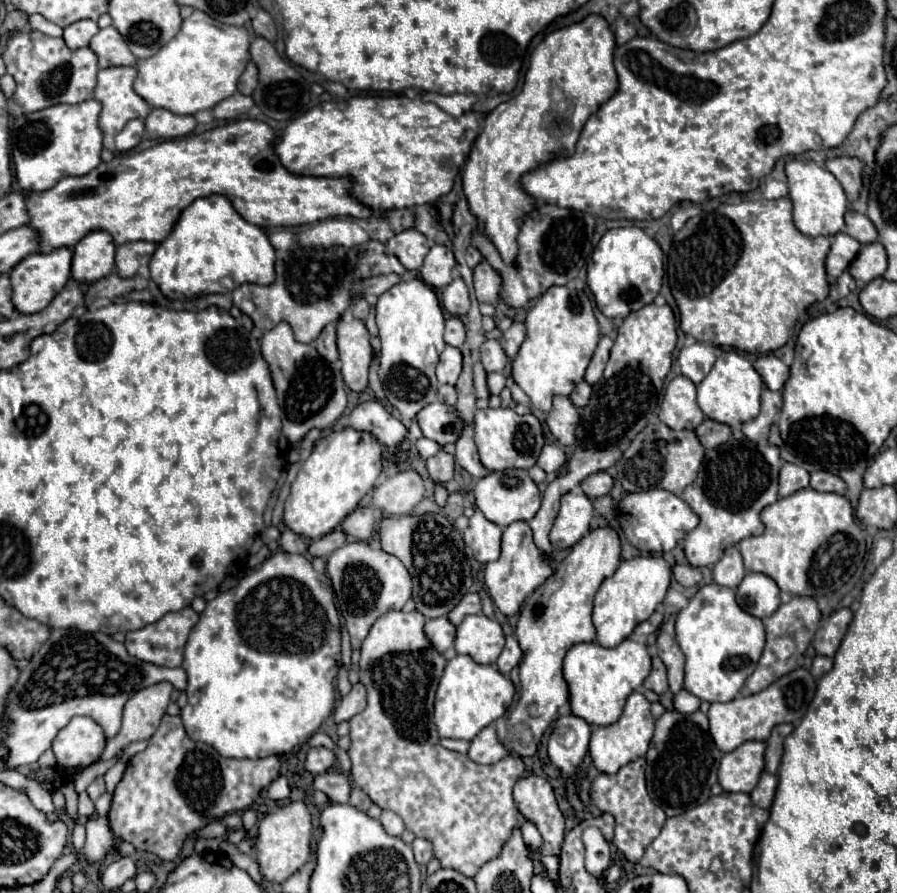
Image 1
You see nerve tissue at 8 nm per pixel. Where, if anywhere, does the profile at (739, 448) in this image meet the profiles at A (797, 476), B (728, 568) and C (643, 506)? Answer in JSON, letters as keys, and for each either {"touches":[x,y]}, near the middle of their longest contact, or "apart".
{"A":{"touches":[777,479]},"B":{"touches":[723,554]},"C":{"touches":[694,512]}}

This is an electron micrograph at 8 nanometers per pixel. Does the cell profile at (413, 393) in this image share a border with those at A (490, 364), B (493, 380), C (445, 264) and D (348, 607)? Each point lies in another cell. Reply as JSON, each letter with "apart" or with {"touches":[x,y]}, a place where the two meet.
{"A":"apart","B":"apart","C":{"touches":[427,284]},"D":"apart"}

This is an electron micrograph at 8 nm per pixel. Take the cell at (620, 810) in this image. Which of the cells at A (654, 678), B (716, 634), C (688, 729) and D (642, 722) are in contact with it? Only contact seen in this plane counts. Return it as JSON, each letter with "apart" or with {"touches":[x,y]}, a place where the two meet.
{"A":"apart","B":"apart","C":{"touches":[648,791]},"D":{"touches":[622,767]}}

